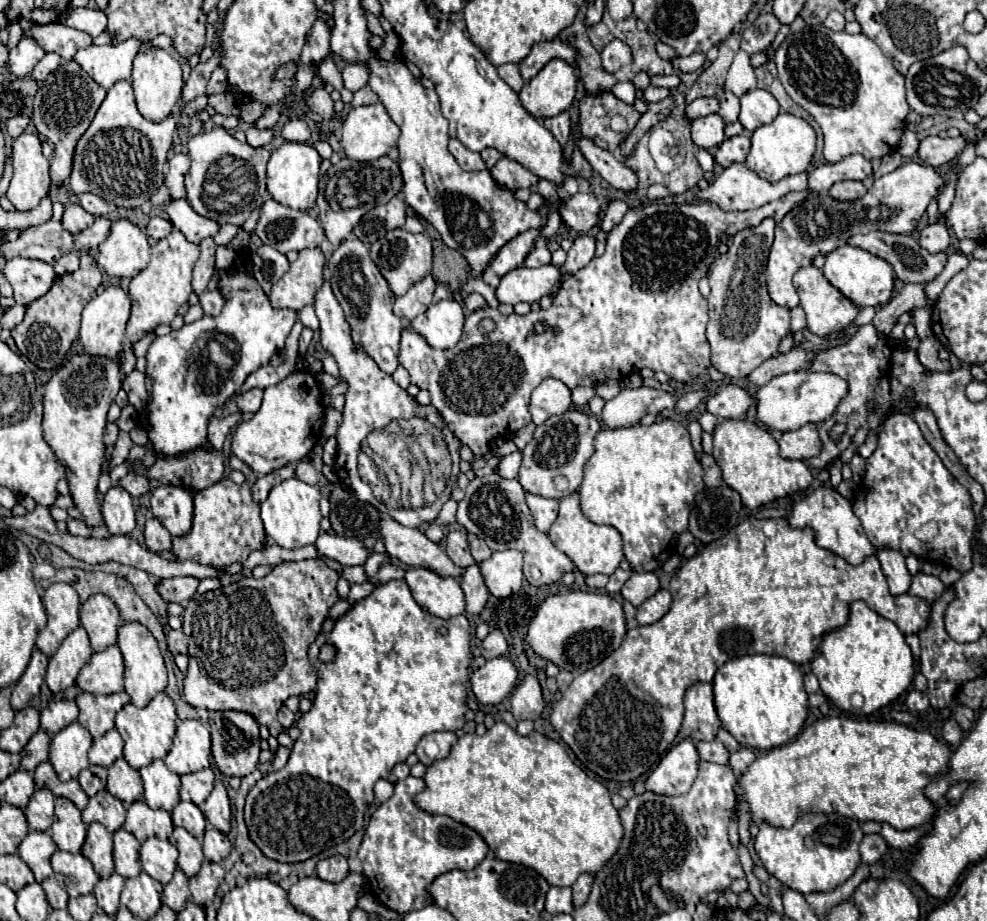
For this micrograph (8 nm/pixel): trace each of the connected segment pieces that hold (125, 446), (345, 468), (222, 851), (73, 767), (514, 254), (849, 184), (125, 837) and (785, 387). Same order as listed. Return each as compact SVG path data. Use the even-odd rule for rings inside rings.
M118 437L116 445L114 445L114 451L112 451L112 457L110 457L108 473L110 473L116 465L120 465L120 463L124 463L124 461L126 461L128 451L130 451L130 447L132 447L132 445L134 445L134 443L132 443L132 439L130 439L130 437Z
M324 281L322 287L318 289L316 293L316 301L314 301L314 309L316 309L316 315L320 319L320 343L324 345L324 349L328 353L334 355L338 367L340 367L340 377L348 383L348 391L346 391L346 407L342 411L342 425L338 427L338 433L336 433L336 439L338 439L338 455L336 455L336 463L334 463L334 469L340 477L340 481L344 485L348 485L356 497L360 501L368 501L372 503L374 507L380 511L381 515L389 515L392 519L400 523L400 525L406 525L406 527L420 527L422 523L432 523L436 517L438 517L438 511L440 507L450 499L450 491L452 487L456 485L456 475L458 475L458 461L460 461L460 443L458 439L444 427L444 421L442 417L436 413L434 407L422 407L416 403L416 399L412 399L400 385L394 383L394 379L386 373L382 373L378 369L378 365L368 357L364 355L362 351L354 351L354 345L352 345L352 339L350 339L350 327L346 323L346 317L344 317L344 311L340 307L340 303L336 301L332 289L330 289L330 283ZM412 417L422 417L422 419L428 419L430 423L434 423L438 429L442 429L444 433L444 439L448 443L448 449L450 449L450 457L452 457L452 477L450 477L450 483L446 487L446 491L432 503L432 505L426 505L426 507L420 507L420 509L388 509L386 505L379 502L372 495L372 489L368 483L364 483L358 475L358 453L360 453L360 445L362 441L368 437L368 433L376 431L376 429L382 429L386 427L390 421L400 421L400 419L412 419Z
M208 825L206 833L204 833L202 847L204 847L204 855L206 855L208 861L220 863L224 857L228 857L230 849L232 849L232 843L228 841L228 837L224 833L220 833L218 829Z
M72 721L68 727L54 735L50 745L50 763L58 773L60 781L70 781L78 777L78 773L90 765L90 745L92 735L78 721Z
M542 227L528 229L528 231L520 233L518 237L514 237L512 241L508 241L500 249L500 253L494 257L492 265L484 271L482 279L488 285L496 287L500 283L500 277L504 277L504 273L508 273L508 271L512 271L512 269L516 269L516 267L520 267L524 263L528 253L534 249L534 243L540 237L540 233L542 233Z
M840 181L834 183L830 189L830 197L836 201L856 201L866 193L862 181Z
M118 829L114 833L116 873L122 875L124 879L136 877L142 871L138 851L140 851L140 841L132 833L128 833L126 829Z
M794 371L786 375L778 375L766 385L762 385L754 399L756 399L756 419L776 431L792 431L800 429L806 423L820 423L828 419L840 399L846 395L848 383L834 373L806 373Z

